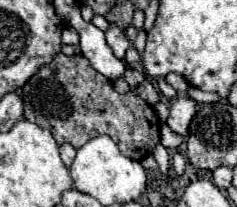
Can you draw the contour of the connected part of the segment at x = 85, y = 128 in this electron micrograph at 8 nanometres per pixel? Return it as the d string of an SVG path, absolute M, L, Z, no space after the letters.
M56 54L50 64L42 66L24 84L22 92L24 118L38 124L40 128L50 130L58 144L70 142L74 148L82 148L86 140L108 134L122 154L132 160L142 160L160 142L160 122L154 108L132 90L126 94L116 92L112 88L112 82L96 72L82 54Z

